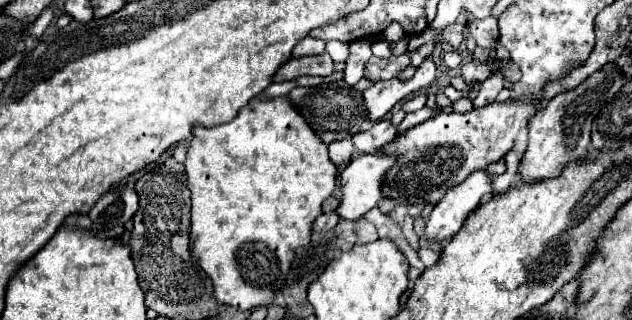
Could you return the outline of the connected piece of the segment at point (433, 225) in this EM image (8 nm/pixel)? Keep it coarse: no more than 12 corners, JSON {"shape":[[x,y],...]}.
{"shape":[[475,171],[449,189],[429,215],[427,239],[443,241],[491,191]]}

